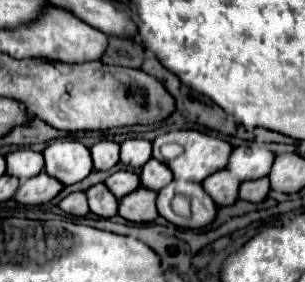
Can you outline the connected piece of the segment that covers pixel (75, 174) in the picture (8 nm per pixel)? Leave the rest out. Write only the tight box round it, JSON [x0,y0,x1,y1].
[43,140,93,186]

